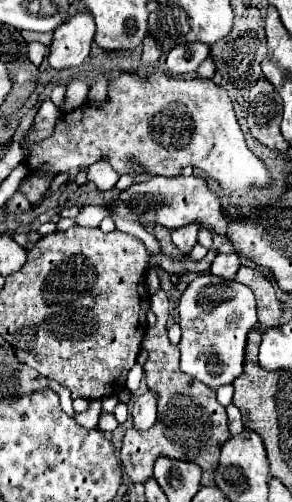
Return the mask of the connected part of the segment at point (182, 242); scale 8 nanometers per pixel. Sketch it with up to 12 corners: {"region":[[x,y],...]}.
{"region":[[200,224],[172,230],[172,242],[182,254],[194,248]]}

